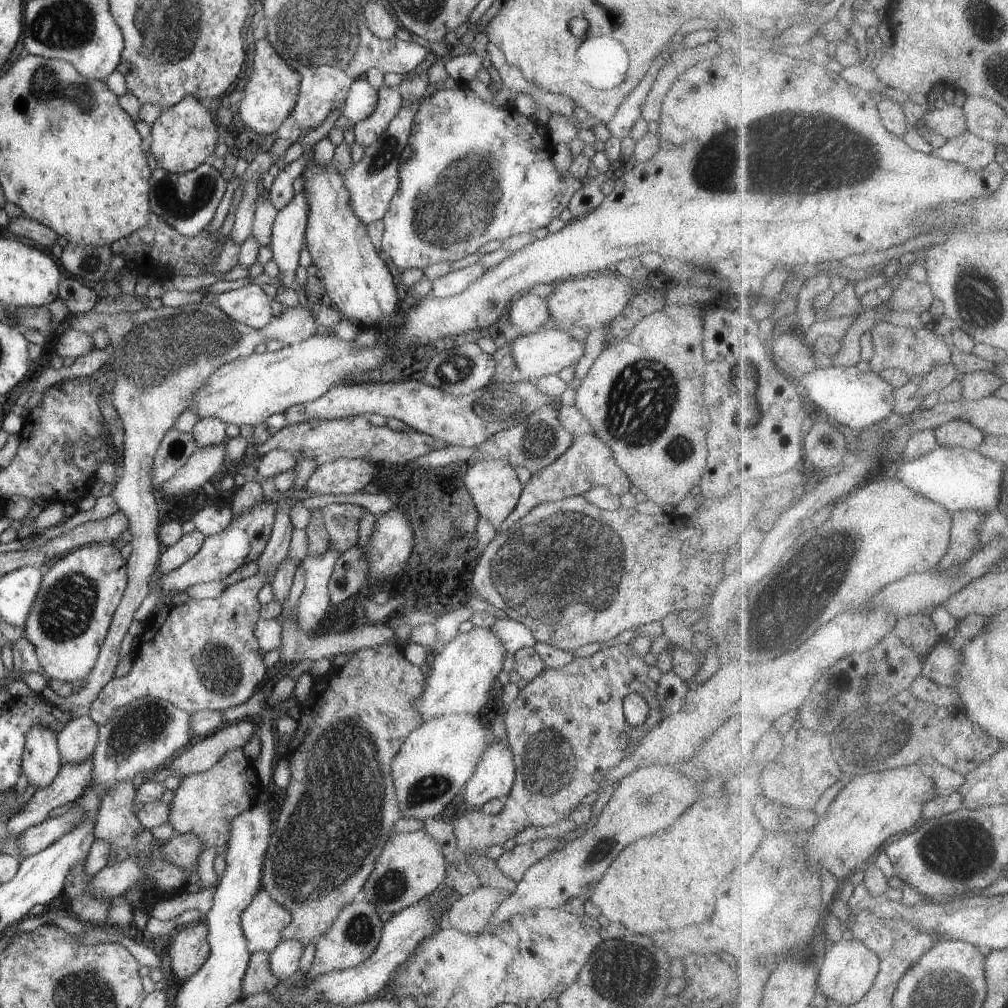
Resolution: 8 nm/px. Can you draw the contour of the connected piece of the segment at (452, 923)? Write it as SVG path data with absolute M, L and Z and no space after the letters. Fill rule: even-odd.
M481 887L466 896L459 895L446 913L448 928L464 934L480 934L488 926L490 916L510 893L494 888Z

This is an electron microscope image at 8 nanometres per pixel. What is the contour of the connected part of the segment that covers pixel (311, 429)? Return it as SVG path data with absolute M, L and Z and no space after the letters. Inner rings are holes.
M362 415L336 420L312 420L303 424L286 425L269 440L258 444L258 458L266 452L279 449L291 453L296 459L302 456L314 458L320 467L322 464L342 459L364 458L379 460L386 464L402 464L426 455L434 450L444 449L444 443L411 427L404 432L396 432L388 426L373 426Z

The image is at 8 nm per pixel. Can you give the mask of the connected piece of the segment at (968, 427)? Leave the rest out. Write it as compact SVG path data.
M952 420L942 424L937 430L938 440L943 446L956 446L981 451L982 444L988 439L976 424L970 420Z

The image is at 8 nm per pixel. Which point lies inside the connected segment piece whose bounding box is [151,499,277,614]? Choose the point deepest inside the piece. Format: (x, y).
(244, 541)

